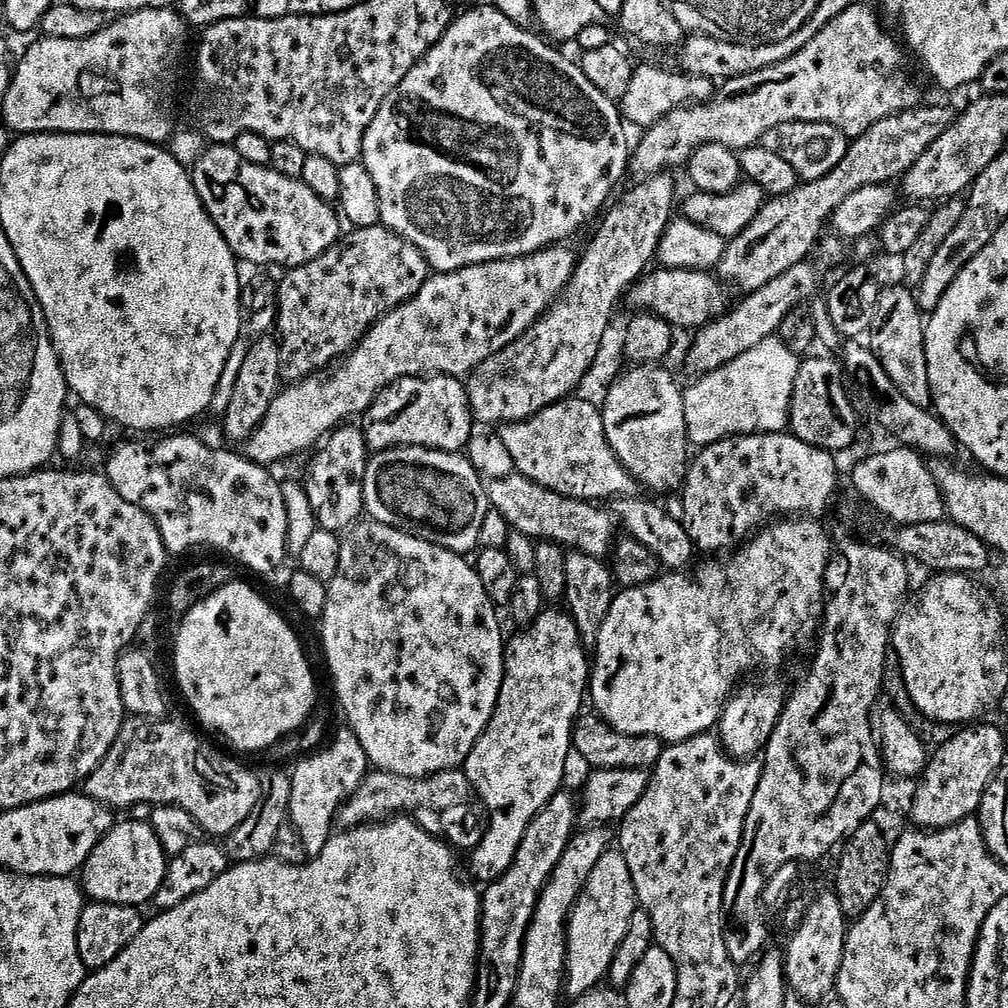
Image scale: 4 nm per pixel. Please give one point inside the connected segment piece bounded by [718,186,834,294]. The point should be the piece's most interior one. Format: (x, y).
(787, 230)

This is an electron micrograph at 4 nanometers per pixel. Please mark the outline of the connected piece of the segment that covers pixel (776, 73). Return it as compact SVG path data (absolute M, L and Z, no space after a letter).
M854 2L831 20L813 40L806 42L802 50L784 62L723 81L711 98L676 107L664 117L672 120L672 124L680 124L680 140L688 140L688 148L693 148L695 152L707 144L721 144L733 150L748 148L761 143L767 132L768 135L775 133L777 128L794 122L832 124L842 129L845 136L855 138L888 116L917 107L916 84L908 73L905 49L897 37L896 40L890 33L884 32L874 9Z

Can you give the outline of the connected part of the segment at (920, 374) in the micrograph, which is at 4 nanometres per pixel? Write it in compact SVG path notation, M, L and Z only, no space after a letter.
M907 287L904 288L890 295L887 293L883 297L882 312L884 308L888 318L882 327L871 333L871 336L873 335L871 351L904 397L914 402L915 405L929 407L933 399L929 382L929 366L926 362L924 316L915 295L908 293Z

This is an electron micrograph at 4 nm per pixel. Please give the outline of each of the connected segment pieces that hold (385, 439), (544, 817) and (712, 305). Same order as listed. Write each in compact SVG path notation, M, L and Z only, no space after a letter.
M406 376L389 384L368 407L363 420L364 441L373 453L415 446L460 454L467 449L468 440L474 435L474 417L468 403L468 390L455 376Z
M552 811L540 812L531 820L530 826L527 827L526 834L523 835L522 842L519 844L518 854L515 855L515 861L511 864L510 870L499 879L491 881L485 887L487 890L484 890L481 895L481 950L478 958L483 967L484 965L490 966L489 970L486 970L486 977L490 980L491 994L505 996L509 1000L516 990L517 974L521 964L521 950L524 949L525 930L528 929L528 924L532 921L533 911L540 899L540 892L552 876L562 854L568 848L572 833L575 833L578 828L573 813L571 816L568 812Z
M663 266L657 269L657 272L649 271L642 275L631 286L630 298L632 296L632 304L636 310L647 310L651 315L660 316L677 329L692 328L691 330L699 330L729 311L729 289L711 271Z

